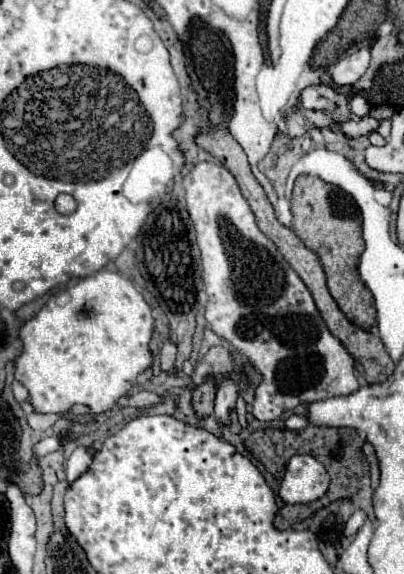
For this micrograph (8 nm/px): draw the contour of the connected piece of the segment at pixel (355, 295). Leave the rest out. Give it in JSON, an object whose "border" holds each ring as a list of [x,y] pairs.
{"border":[[[303,174],[295,180],[291,210],[293,232],[303,240],[307,248],[311,248],[319,256],[327,274],[327,286],[331,296],[337,300],[339,308],[353,324],[369,330],[375,322],[375,308],[373,296],[361,282],[357,272],[359,256],[365,248],[365,242],[361,238],[361,212],[357,204],[339,186],[333,186],[317,176]]]}

